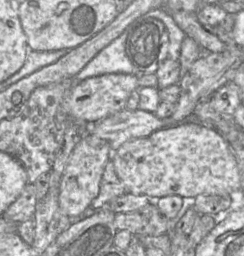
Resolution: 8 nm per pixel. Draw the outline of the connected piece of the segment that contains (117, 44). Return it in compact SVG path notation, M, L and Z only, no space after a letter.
M127 28L108 46L102 49L89 63L73 77L72 87L86 78L106 74L128 74L137 78L143 76L128 59L125 52Z

